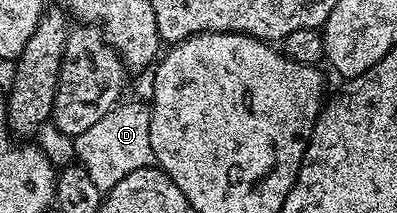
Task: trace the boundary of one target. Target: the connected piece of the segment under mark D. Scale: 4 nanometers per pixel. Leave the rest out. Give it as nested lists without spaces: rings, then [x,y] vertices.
[[[138,100],[125,103],[120,103],[73,140],[76,154],[74,157],[102,192],[114,188],[132,171],[152,167],[155,162],[150,136],[152,107]]]

